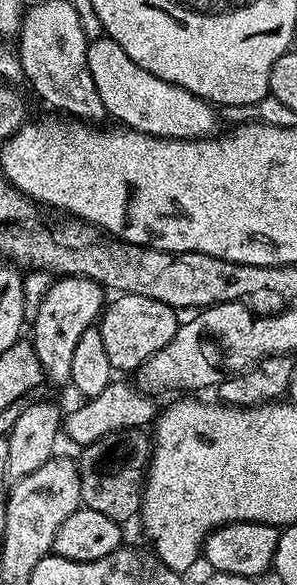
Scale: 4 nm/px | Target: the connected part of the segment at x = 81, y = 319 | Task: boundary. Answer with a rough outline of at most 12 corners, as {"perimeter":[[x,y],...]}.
{"perimeter":[[94,279],[53,280],[32,321],[43,376],[69,384],[80,336],[104,310]]}

